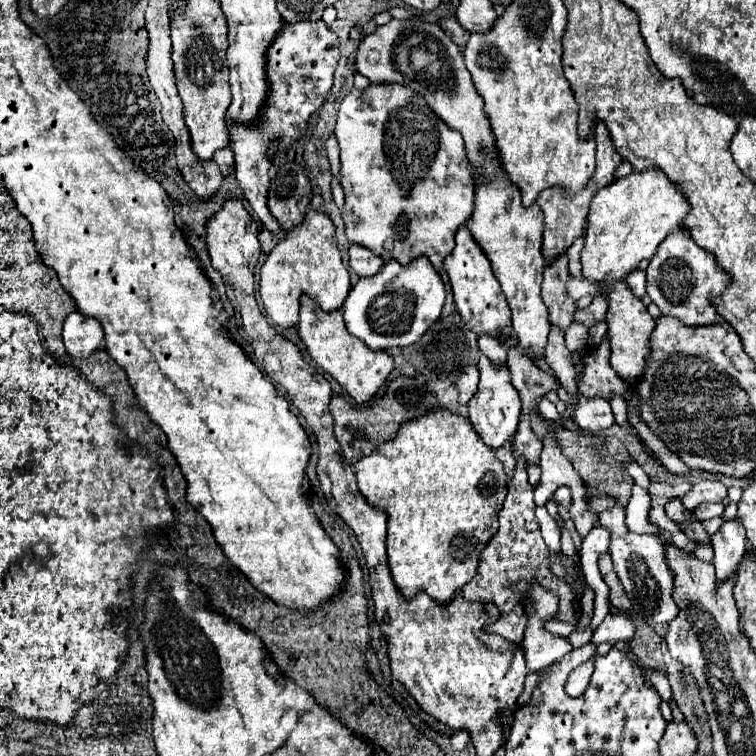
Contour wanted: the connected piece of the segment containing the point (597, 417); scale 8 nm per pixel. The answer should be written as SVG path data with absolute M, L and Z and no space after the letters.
M578 396L578 404L574 408L576 424L590 434L596 434L614 424L614 414L608 400Z

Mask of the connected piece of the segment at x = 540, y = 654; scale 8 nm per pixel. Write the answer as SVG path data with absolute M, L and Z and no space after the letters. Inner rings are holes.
M532 622L526 626L522 648L524 648L526 666L530 672L538 672L554 660L560 660L572 650L572 644L564 636L556 636L544 628L546 622Z

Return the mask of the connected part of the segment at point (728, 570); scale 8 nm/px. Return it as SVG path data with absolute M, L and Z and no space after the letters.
M738 520L724 522L722 528L712 536L712 548L714 548L716 584L722 584L734 578L744 558L744 552L746 552L744 526L740 526Z

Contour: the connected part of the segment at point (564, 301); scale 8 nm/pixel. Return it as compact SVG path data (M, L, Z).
M562 254L560 260L544 268L544 282L542 282L542 298L550 312L550 324L566 330L574 322L576 304L566 294L566 282L570 278L568 272L568 258Z

